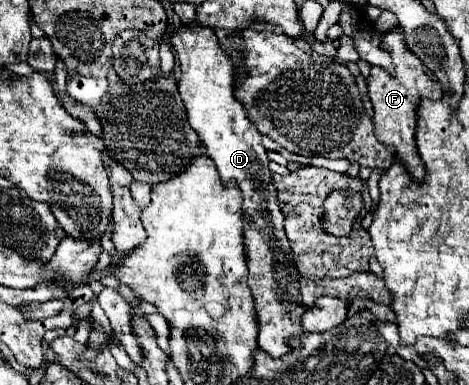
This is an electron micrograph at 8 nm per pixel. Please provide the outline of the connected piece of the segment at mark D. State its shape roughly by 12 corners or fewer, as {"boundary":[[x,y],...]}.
{"boundary":[[214,31],[172,37],[188,123],[244,199],[258,349],[292,353],[306,305],[262,135]]}

